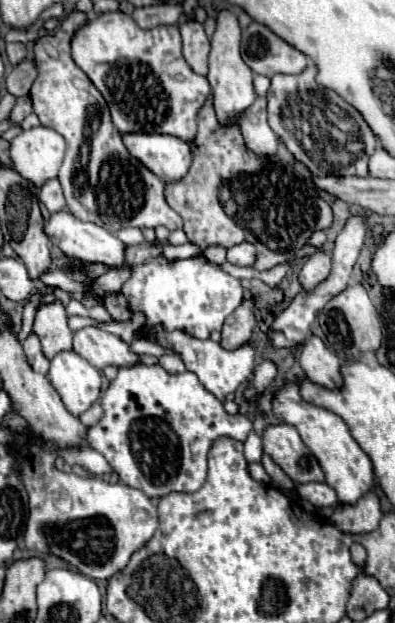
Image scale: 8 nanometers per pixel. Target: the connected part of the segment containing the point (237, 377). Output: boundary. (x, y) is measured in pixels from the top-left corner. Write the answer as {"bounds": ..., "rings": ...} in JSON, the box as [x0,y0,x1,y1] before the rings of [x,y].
{"bounds":[153,328,255,400],"rings":[[[159,328],[153,330],[153,338],[157,340],[157,344],[165,346],[165,348],[173,348],[181,354],[185,366],[189,372],[195,372],[199,382],[219,400],[225,400],[225,396],[229,392],[235,392],[237,386],[245,380],[249,380],[255,374],[255,346],[253,344],[243,344],[235,350],[227,350],[223,348],[219,342],[213,340],[197,340],[185,332],[171,332],[165,334]]]}

